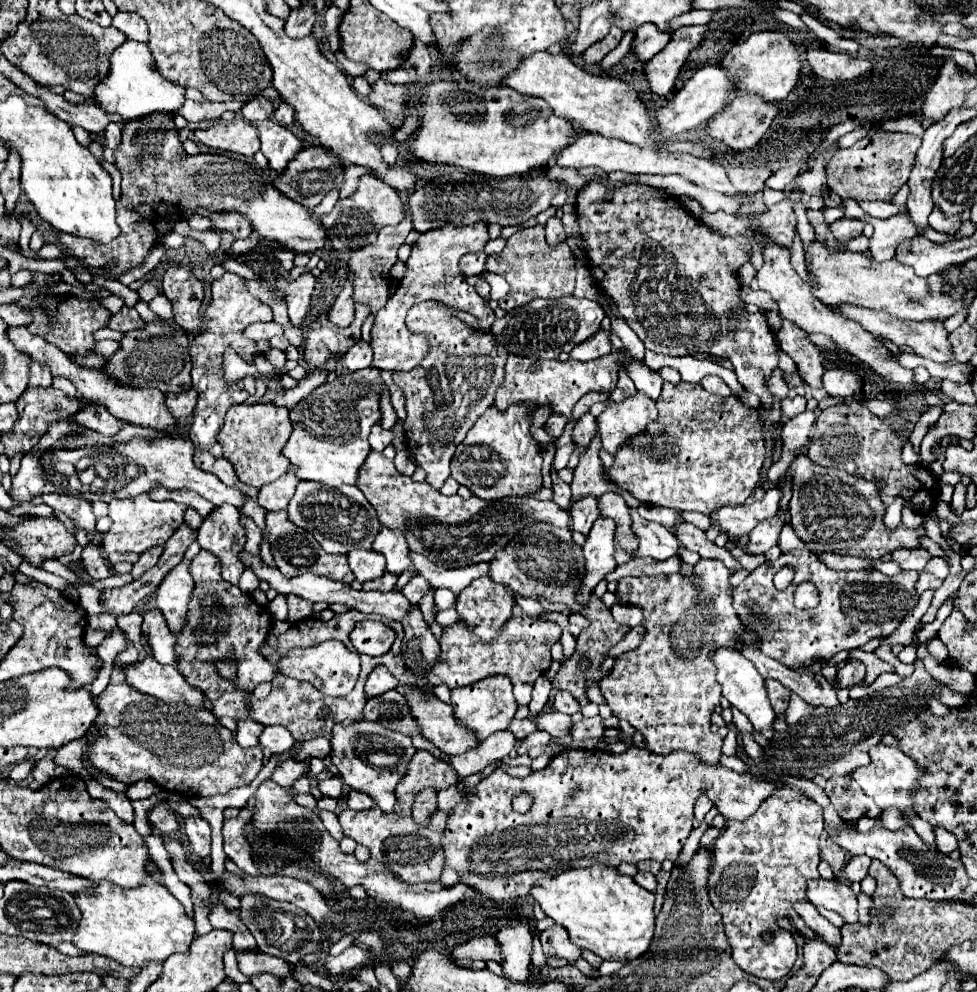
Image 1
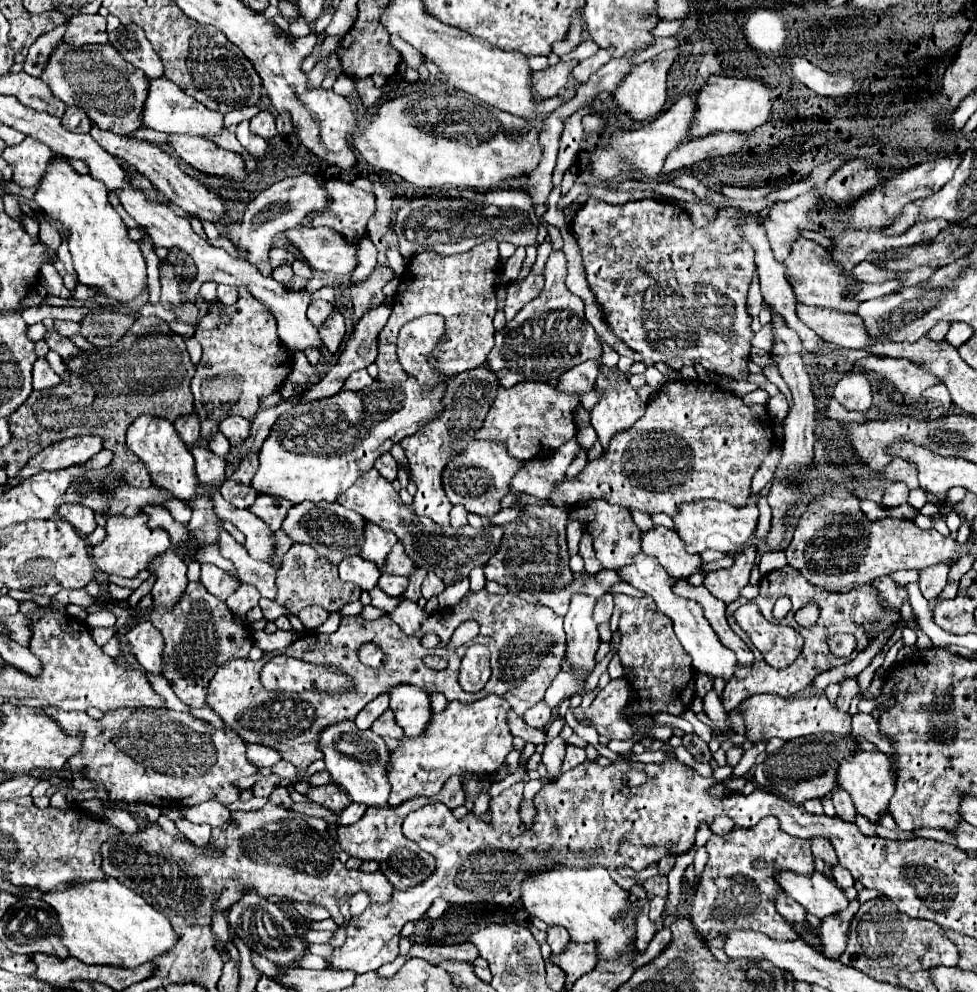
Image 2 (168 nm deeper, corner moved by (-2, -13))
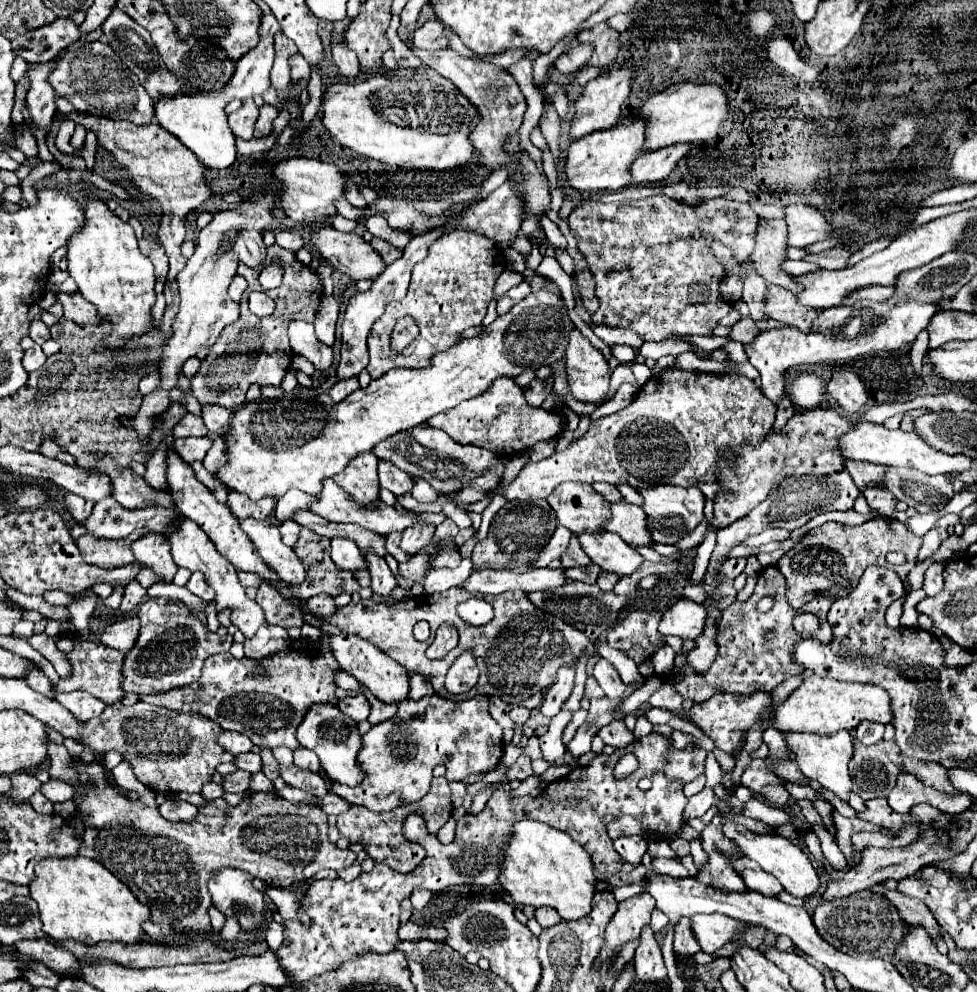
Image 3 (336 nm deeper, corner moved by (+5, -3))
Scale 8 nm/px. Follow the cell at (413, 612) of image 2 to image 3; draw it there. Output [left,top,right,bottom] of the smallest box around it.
[365,549,397,597]

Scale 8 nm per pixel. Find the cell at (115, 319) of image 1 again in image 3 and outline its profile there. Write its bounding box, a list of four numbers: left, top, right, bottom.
[57,291,99,325]

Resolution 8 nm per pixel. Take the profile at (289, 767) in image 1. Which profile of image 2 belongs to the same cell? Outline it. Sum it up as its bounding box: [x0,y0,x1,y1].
[252,773,280,797]

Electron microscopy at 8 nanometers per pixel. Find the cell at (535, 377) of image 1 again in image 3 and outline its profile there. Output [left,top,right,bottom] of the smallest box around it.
[427,377,563,457]

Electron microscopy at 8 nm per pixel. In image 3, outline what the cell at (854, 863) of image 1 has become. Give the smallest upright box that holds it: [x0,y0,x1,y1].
[803,831,823,861]

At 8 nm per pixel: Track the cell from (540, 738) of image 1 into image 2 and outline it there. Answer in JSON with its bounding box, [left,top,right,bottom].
[542,737,566,777]

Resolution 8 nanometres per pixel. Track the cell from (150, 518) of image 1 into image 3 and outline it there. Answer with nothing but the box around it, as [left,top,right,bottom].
[75,531,145,569]

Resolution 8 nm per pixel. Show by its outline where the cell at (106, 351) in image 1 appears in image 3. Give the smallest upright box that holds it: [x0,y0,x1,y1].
[29,319,49,345]

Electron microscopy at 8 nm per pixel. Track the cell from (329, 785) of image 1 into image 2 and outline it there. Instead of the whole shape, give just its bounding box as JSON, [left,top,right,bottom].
[308,783,350,815]

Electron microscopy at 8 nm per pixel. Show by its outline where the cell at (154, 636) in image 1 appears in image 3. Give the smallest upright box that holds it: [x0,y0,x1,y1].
[101,617,139,653]

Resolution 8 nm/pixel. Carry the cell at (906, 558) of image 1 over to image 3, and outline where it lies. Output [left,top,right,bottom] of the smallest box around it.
[923,563,943,597]

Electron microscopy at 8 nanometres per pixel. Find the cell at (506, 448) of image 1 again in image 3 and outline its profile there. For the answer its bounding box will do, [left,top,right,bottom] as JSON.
[371,427,501,493]

